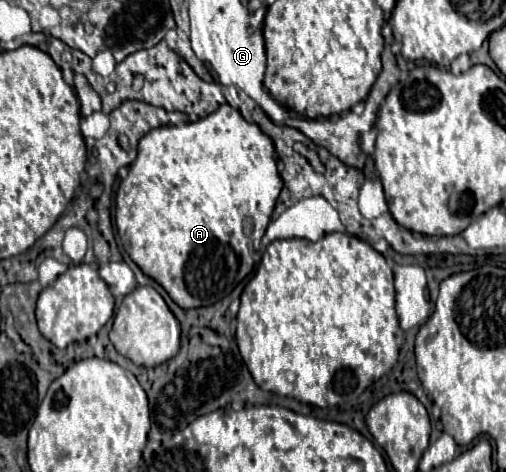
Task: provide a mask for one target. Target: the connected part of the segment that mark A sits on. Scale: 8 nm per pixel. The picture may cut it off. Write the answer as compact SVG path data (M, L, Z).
M221 105L215 113L195 121L195 123L185 123L185 125L165 125L165 127L157 127L151 129L141 141L139 141L139 149L137 149L137 159L135 163L129 167L129 175L119 183L115 197L115 223L121 243L125 247L125 251L129 253L129 257L137 263L137 267L149 275L151 279L155 279L167 293L169 297L183 309L191 309L191 307L205 307L205 305L213 305L217 301L221 301L223 297L227 297L237 283L241 283L255 265L255 253L261 247L261 237L265 235L265 229L271 221L271 213L275 207L275 201L279 197L283 189L283 181L281 181L280 173L277 169L277 159L275 159L275 145L271 141L269 135L265 135L255 123L249 123L243 119L243 115L239 113L239 109L231 107L231 105Z

